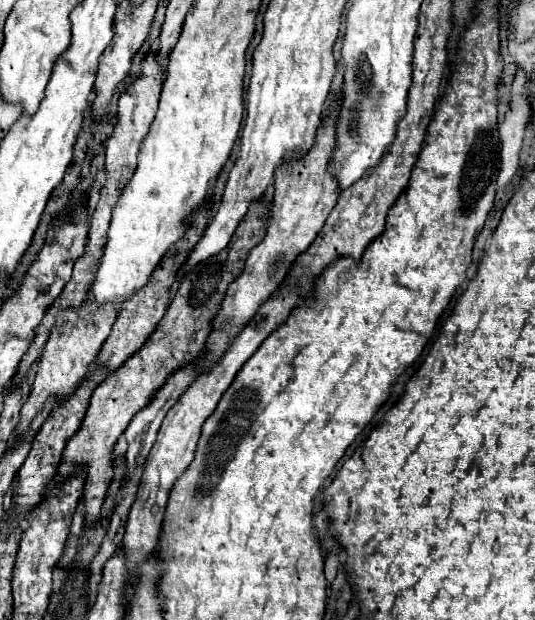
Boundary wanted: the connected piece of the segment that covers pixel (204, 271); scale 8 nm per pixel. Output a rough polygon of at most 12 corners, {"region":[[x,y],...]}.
{"region":[[251,204],[223,252],[185,274],[149,340],[95,388],[61,478],[87,466],[85,528],[131,418],[201,352],[229,284],[265,236]]}

